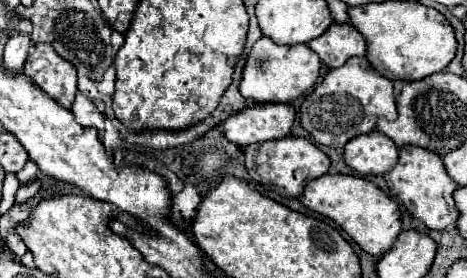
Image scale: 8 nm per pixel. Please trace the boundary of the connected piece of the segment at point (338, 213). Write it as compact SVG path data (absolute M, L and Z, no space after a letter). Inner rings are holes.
M325 174L305 186L301 202L305 208L337 222L351 236L351 240L355 240L367 254L373 256L385 254L401 234L399 204L373 182L359 176Z

